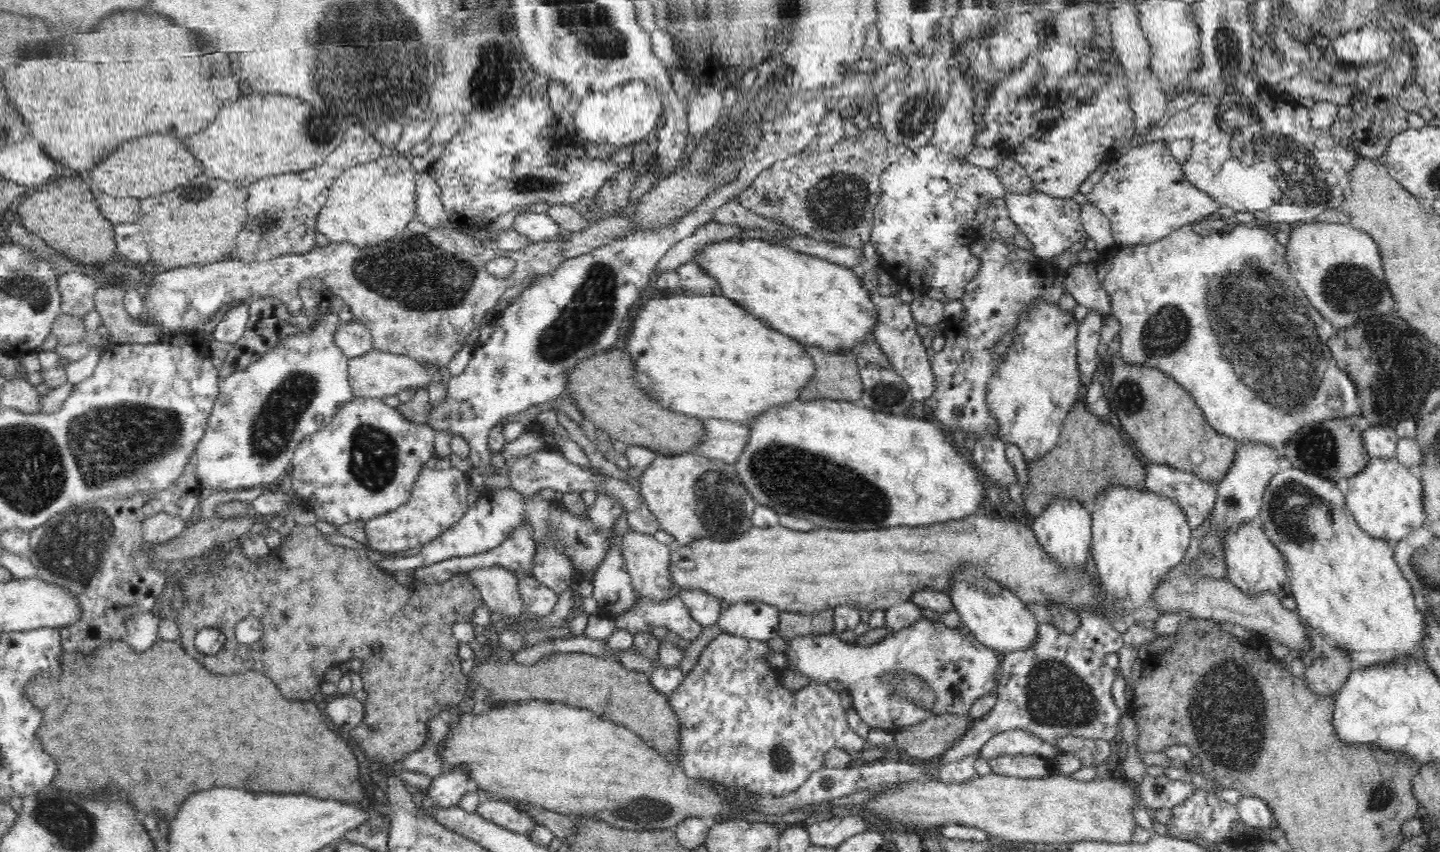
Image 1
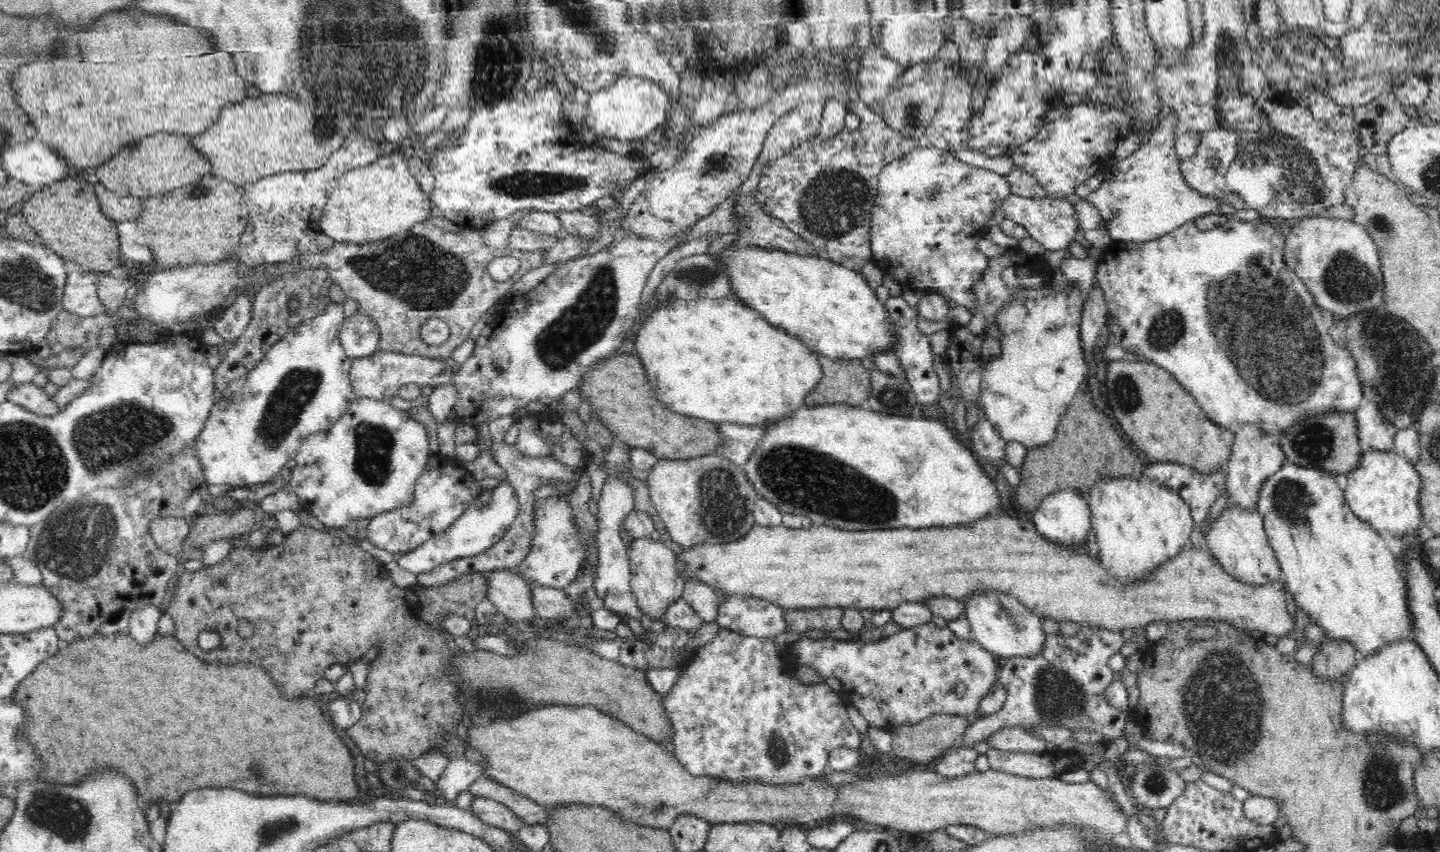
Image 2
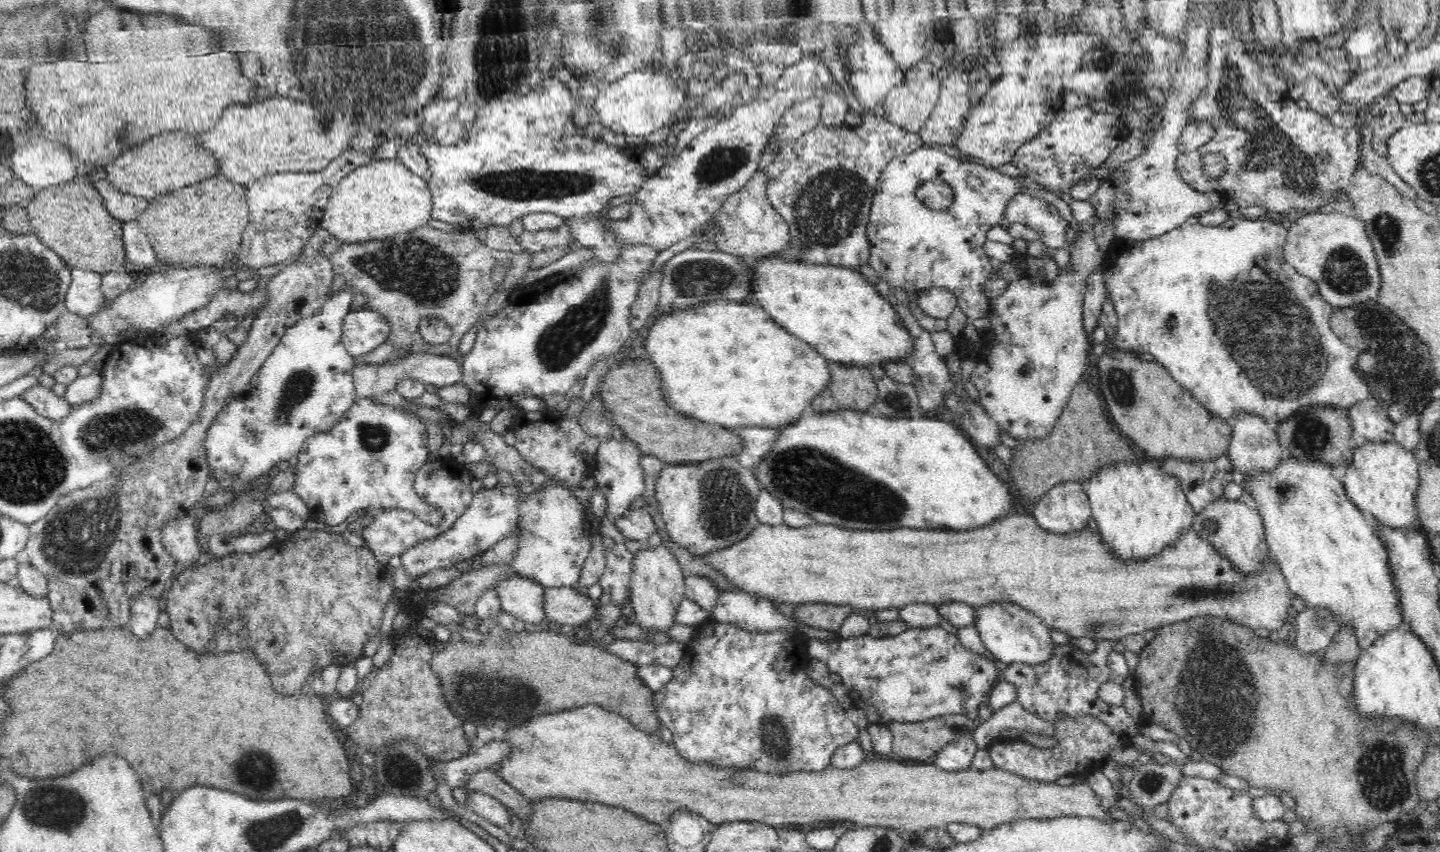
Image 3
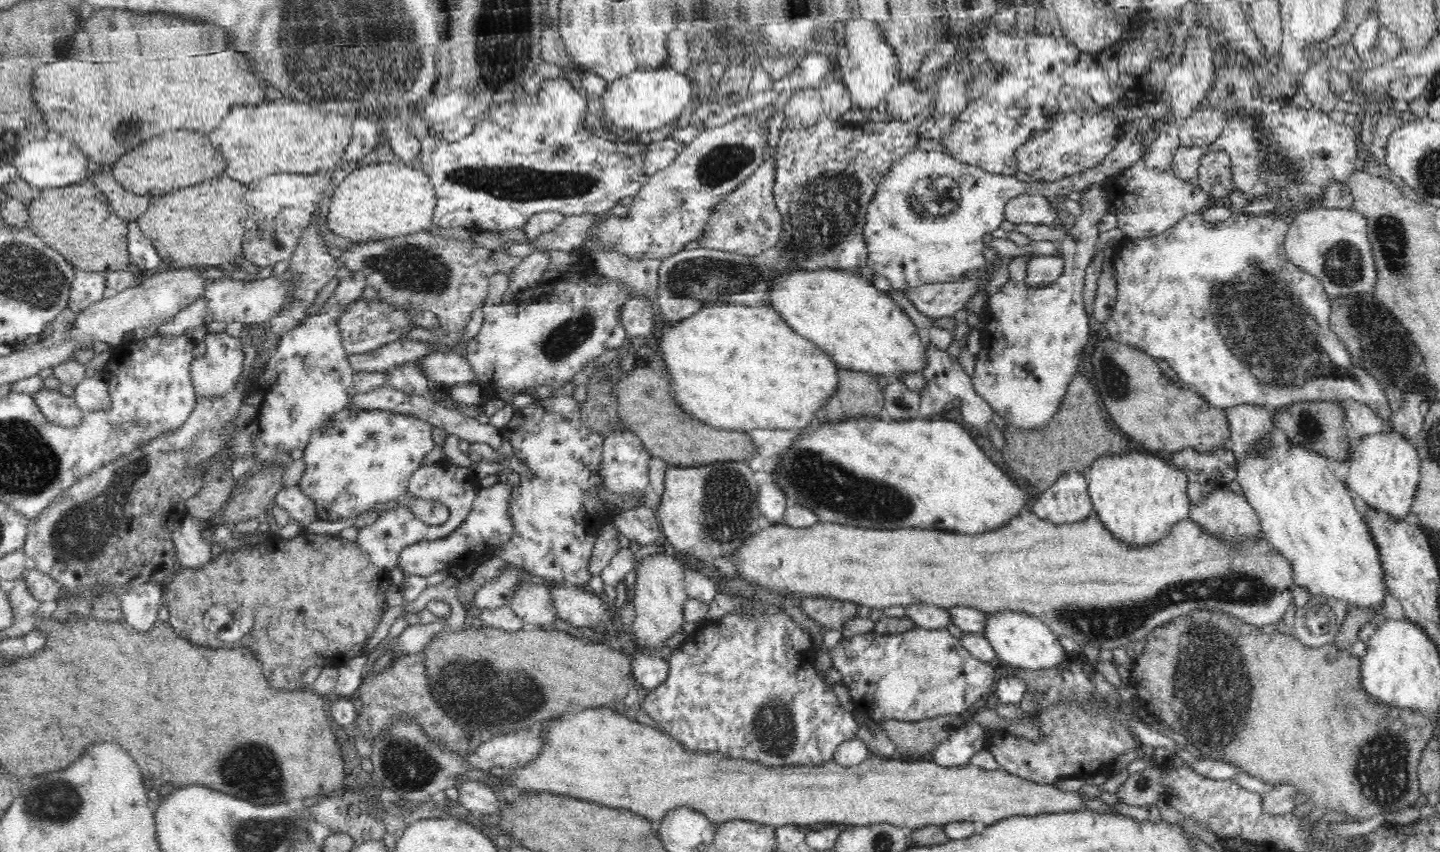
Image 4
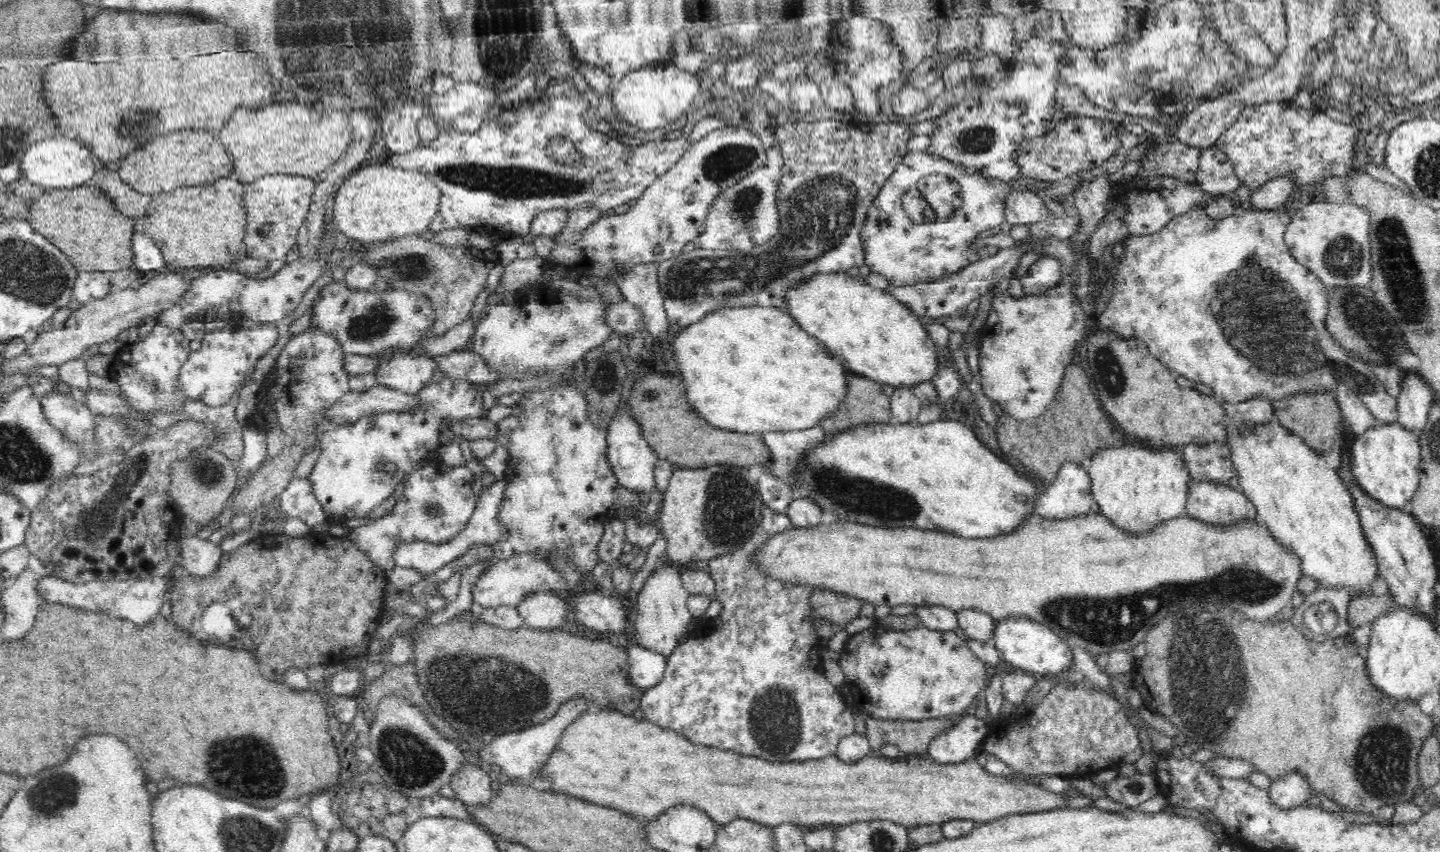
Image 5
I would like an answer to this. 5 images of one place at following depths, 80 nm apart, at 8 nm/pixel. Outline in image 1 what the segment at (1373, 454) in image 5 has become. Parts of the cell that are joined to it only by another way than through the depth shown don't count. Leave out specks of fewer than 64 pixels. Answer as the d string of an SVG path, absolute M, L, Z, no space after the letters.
M1369 457L1366 466L1347 480L1346 505L1358 525L1372 537L1398 541L1424 526L1421 477L1417 470L1400 463L1398 457Z

